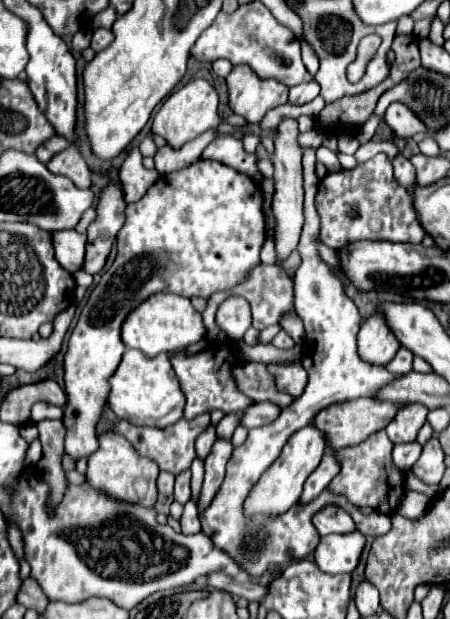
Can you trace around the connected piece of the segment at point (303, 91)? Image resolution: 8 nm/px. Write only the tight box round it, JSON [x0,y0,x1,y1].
[289,81,319,105]

